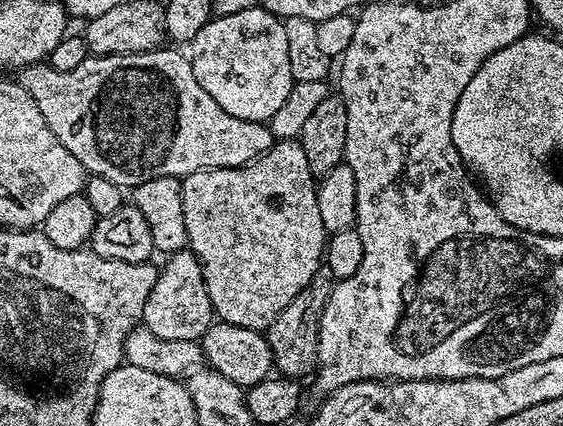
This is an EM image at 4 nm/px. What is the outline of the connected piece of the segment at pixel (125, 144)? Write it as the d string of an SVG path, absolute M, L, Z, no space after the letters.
M180 49L164 50L143 51L137 55L97 55L84 59L82 65L77 65L75 69L69 71L59 71L44 61L32 63L19 68L18 81L22 89L26 89L30 97L34 97L34 105L38 105L38 113L42 113L50 133L54 133L59 143L66 145L66 149L70 149L70 153L74 153L74 157L82 161L85 172L88 175L106 177L106 181L114 181L114 185L125 189L142 185L142 181L154 181L154 177L183 177L195 171L207 171L210 167L245 167L247 163L253 163L259 155L264 155L272 148L274 140L268 123L246 121L226 113L226 109L222 109L222 105L218 105L218 101L214 101L214 97L210 97L210 93L206 93L202 85L198 85L198 77L194 77L191 58L185 52L183 55L180 52L183 50Z

